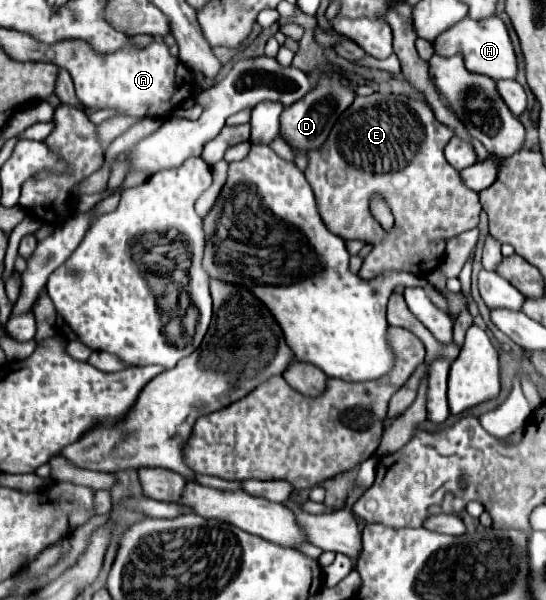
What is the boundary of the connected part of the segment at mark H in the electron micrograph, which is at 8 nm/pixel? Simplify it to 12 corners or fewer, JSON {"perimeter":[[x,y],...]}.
{"perimeter":[[469,16],[433,42],[471,72],[515,80],[519,66],[499,16]]}

